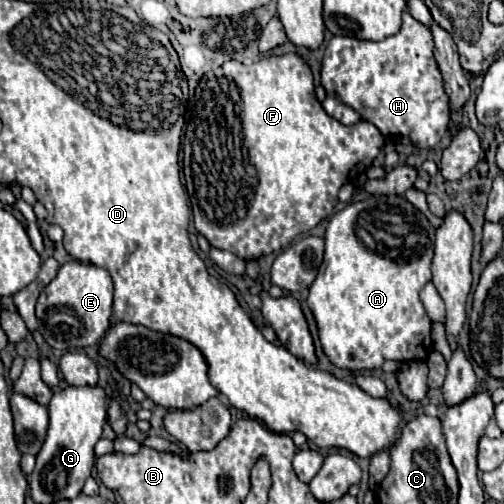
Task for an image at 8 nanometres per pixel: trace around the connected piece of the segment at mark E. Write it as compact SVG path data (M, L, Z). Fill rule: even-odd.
M78 260L60 266L58 276L44 288L46 298L36 302L38 330L44 340L62 352L96 346L110 326L112 316L112 278L104 268Z

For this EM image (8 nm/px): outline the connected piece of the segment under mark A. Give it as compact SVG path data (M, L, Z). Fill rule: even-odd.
M372 196L336 212L328 222L324 240L324 262L310 286L308 306L316 318L320 342L330 362L348 370L372 370L382 368L384 360L424 360L432 346L432 320L418 294L432 280L430 260L434 254L434 226L426 216L402 196Z

